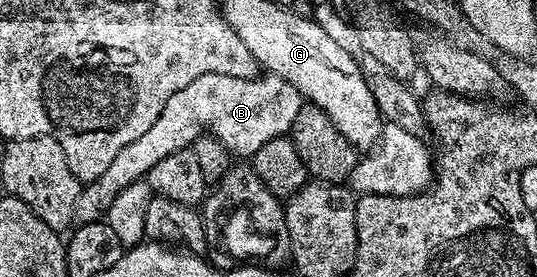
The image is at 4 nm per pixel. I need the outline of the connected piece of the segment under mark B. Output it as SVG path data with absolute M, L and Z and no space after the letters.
M265 73L255 79L226 75L195 77L195 81L179 89L179 93L163 105L163 113L159 113L159 118L151 124L147 133L143 133L143 137L135 137L135 141L121 150L119 157L111 161L110 167L98 179L82 186L79 201L73 207L74 220L78 224L98 222L123 188L144 180L152 167L163 161L163 157L192 148L193 142L203 134L203 129L214 135L234 156L252 157L259 145L271 141L271 137L292 132L295 113L299 113L302 102L295 85L277 75Z

